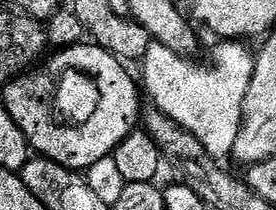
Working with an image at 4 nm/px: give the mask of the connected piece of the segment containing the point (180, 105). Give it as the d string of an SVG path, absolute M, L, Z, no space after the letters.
M224 40L219 45L212 54L212 66L199 66L191 57L152 45L142 59L142 86L146 94L148 89L155 109L170 116L182 130L189 130L212 158L224 160L231 155L243 120L243 98L250 87L254 54L236 40Z

